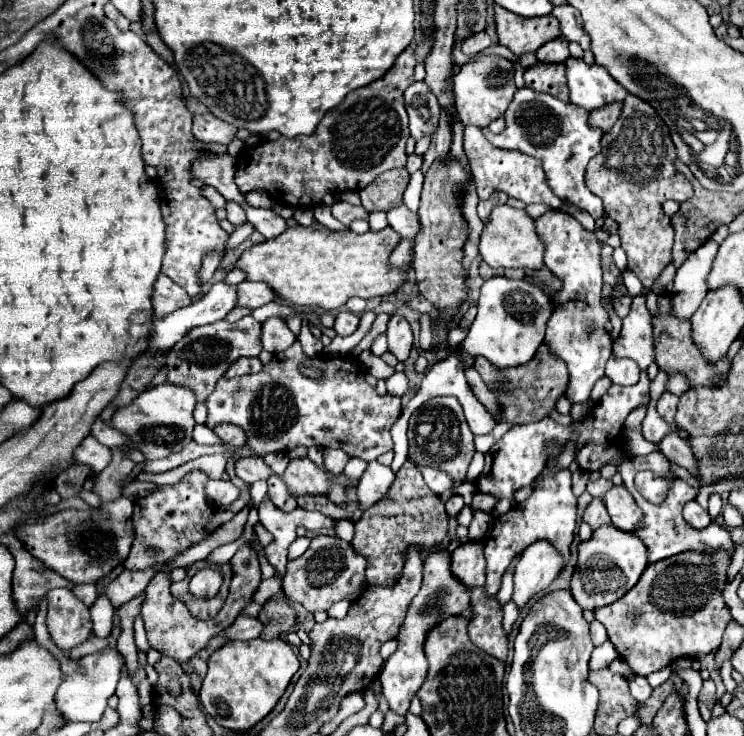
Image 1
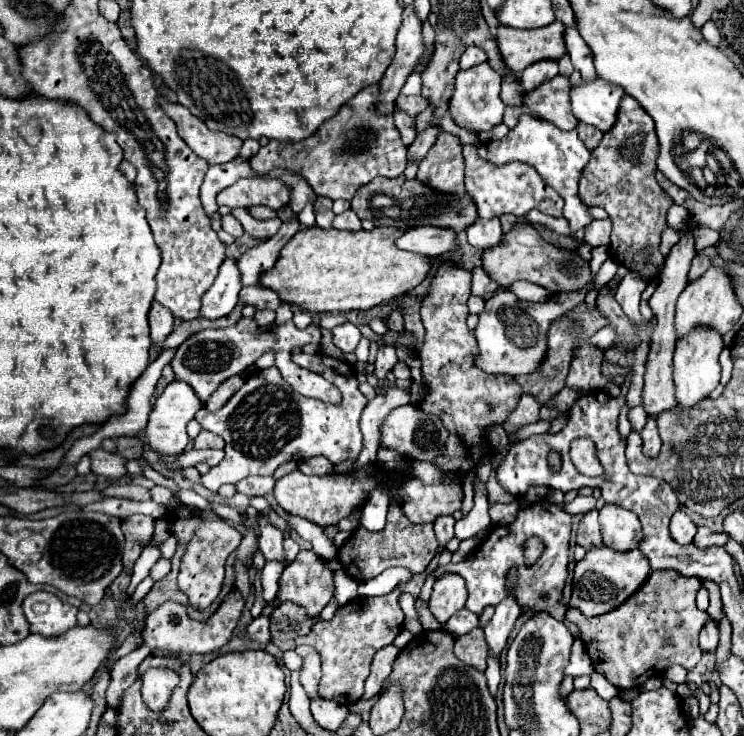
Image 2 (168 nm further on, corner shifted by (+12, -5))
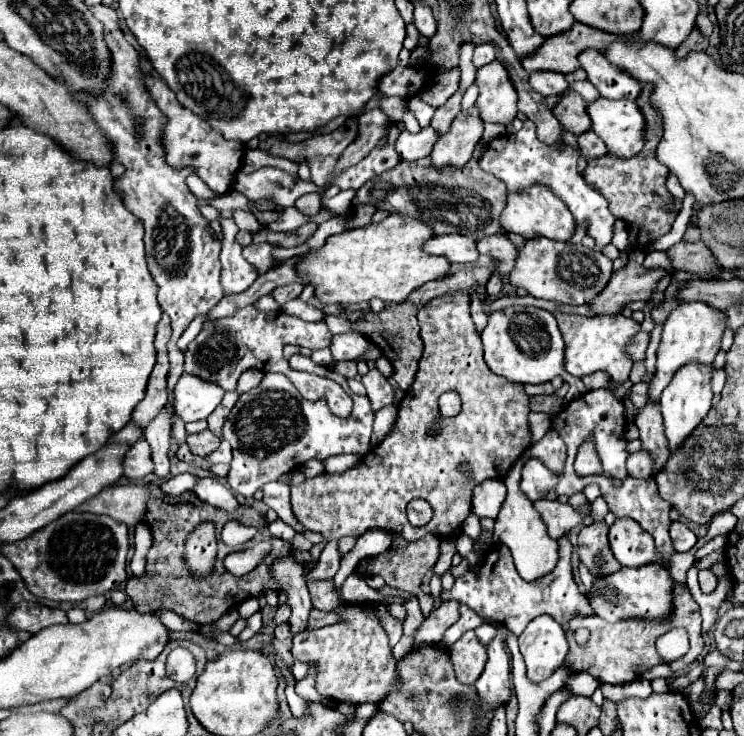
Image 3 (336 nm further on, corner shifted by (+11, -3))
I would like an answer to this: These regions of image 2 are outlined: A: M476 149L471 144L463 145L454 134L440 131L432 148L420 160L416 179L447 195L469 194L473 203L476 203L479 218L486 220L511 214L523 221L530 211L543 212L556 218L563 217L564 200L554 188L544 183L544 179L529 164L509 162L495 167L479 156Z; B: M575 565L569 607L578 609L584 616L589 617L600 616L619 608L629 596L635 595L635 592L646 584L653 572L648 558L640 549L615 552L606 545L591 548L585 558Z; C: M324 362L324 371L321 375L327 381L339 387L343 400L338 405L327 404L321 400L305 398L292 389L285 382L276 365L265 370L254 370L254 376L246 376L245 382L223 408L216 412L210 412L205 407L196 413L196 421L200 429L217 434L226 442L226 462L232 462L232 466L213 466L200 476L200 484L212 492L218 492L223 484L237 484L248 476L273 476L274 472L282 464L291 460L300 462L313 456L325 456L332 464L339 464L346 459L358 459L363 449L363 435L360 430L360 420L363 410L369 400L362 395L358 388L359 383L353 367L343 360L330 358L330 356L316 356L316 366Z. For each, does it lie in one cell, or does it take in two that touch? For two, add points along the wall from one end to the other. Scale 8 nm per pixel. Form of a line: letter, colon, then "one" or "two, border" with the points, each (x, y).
A: two, border (463, 145), (464, 169), (465, 192)
B: one
C: one

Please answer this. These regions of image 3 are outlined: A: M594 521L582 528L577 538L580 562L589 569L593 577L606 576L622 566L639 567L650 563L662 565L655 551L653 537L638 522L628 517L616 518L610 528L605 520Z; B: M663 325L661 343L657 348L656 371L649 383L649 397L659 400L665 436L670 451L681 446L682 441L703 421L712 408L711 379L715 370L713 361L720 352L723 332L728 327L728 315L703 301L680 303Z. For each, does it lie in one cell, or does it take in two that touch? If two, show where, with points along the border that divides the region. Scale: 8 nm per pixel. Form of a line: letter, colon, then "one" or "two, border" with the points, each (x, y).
A: two, border (609, 527), (607, 530), (609, 547), (613, 556), (622, 565)
B: two, border (712, 363), (693, 360), (681, 365), (674, 372), (658, 399)

